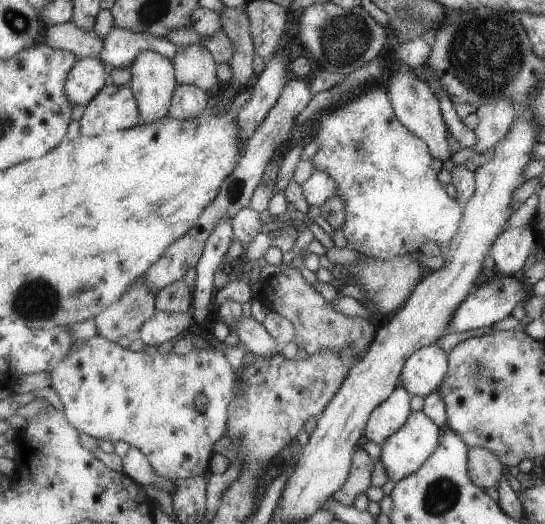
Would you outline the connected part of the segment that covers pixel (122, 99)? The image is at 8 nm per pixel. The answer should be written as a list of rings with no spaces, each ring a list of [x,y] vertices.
[[[106,85],[92,99],[80,119],[83,136],[98,136],[142,123],[138,99],[129,85]]]

